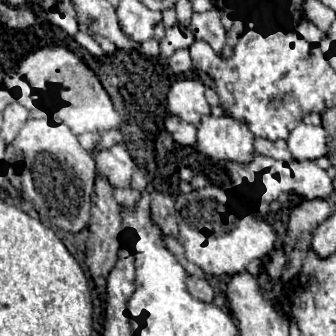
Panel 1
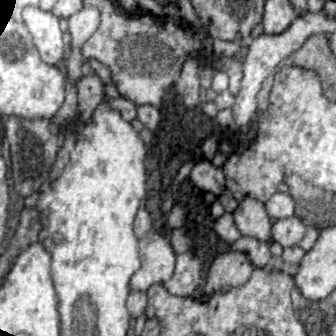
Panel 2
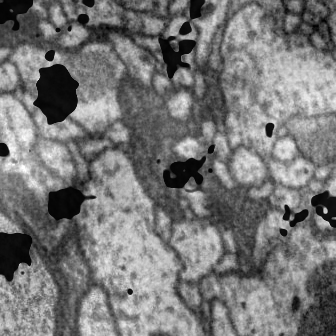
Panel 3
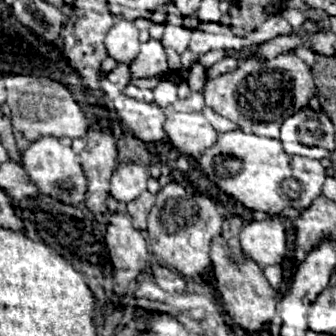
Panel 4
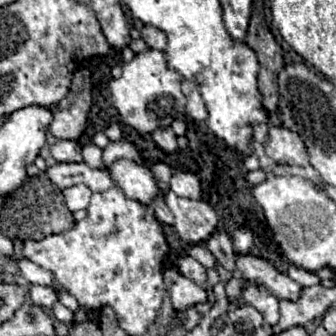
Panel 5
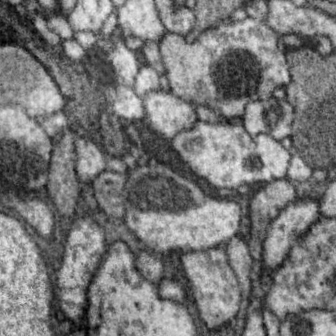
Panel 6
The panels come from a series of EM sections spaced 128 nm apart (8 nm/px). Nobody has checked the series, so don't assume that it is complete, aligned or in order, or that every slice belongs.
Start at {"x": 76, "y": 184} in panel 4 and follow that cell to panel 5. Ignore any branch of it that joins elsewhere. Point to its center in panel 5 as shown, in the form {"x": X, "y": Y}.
{"x": 335, "y": 128}

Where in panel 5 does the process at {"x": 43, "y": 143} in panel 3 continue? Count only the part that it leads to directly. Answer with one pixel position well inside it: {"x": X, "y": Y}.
{"x": 285, "y": 146}

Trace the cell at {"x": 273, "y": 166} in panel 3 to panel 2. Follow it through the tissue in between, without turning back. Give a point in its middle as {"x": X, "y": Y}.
{"x": 287, "y": 233}

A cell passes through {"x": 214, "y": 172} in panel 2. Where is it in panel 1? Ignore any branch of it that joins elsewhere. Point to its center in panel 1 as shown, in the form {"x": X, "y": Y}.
{"x": 186, "y": 135}

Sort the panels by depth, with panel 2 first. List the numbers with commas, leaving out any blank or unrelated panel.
2, 3, 5, 1, 6, 4

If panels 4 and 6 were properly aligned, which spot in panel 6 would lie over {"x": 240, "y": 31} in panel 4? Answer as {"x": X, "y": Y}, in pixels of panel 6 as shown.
{"x": 206, "y": 7}

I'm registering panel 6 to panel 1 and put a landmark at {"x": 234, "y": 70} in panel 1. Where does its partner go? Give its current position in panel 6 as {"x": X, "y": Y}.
{"x": 192, "y": 54}

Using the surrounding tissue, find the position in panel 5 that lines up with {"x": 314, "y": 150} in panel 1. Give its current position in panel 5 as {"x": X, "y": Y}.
{"x": 69, "y": 191}

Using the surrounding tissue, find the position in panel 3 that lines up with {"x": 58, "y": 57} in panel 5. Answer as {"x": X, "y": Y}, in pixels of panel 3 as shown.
{"x": 281, "y": 286}

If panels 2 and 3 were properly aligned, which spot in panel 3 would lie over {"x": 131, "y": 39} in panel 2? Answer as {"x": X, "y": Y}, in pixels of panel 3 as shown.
{"x": 78, "y": 68}

